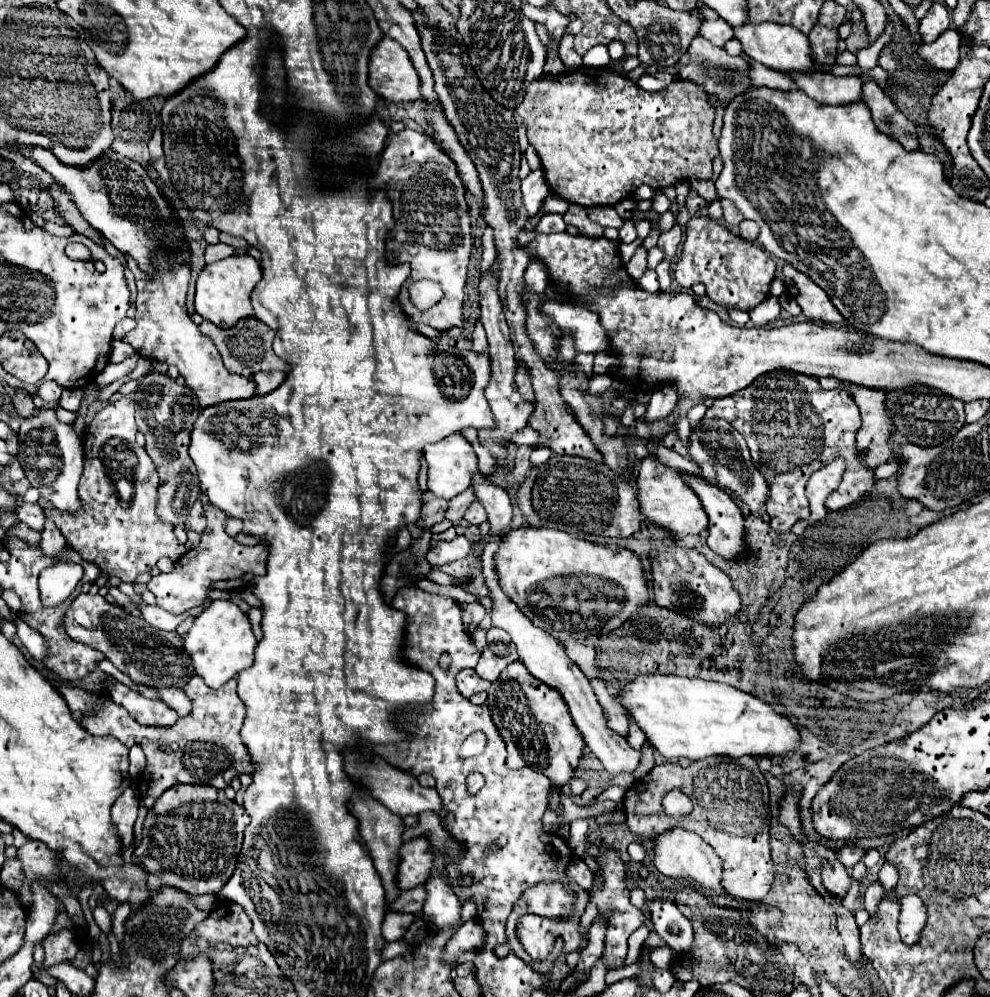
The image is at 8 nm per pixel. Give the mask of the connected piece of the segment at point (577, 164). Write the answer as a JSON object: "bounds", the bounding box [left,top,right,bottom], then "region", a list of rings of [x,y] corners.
{"bounds":[513,66,719,206],"region":[[[579,66],[573,70],[567,70],[563,74],[543,74],[535,80],[531,80],[529,88],[527,88],[527,96],[523,98],[523,104],[519,104],[519,108],[513,110],[515,122],[517,126],[525,126],[527,128],[527,138],[529,144],[537,150],[539,158],[541,158],[541,166],[543,166],[543,174],[545,180],[551,188],[551,192],[563,196],[563,200],[567,202],[575,202],[579,206],[613,206],[629,196],[633,196],[633,192],[641,186],[647,184],[653,190],[663,190],[669,186],[675,186],[677,182],[683,180],[703,180],[703,178],[711,178],[711,162],[713,158],[719,154],[717,150],[717,140],[713,136],[713,118],[715,118],[715,108],[709,104],[707,94],[703,92],[703,88],[699,88],[699,84],[689,84],[691,80],[673,80],[665,90],[659,92],[647,92],[643,88],[637,86],[637,82],[633,82],[631,78],[617,74],[611,68],[591,68],[591,66]]]}

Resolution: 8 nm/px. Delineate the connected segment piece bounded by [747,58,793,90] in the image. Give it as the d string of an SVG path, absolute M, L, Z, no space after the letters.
M747 58L749 64L749 80L753 86L769 86L769 88L781 88L781 90L791 90L793 88L793 80L777 70L765 68L763 64L759 64L753 58Z

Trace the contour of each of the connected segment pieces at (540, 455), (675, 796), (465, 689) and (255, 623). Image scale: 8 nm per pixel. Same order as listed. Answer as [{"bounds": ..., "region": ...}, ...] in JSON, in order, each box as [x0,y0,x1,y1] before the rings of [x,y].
[{"bounds":[531,444,553,466],"region":[[[541,444],[541,446],[537,446],[537,448],[531,450],[531,464],[533,464],[533,466],[541,466],[541,464],[545,464],[551,456],[553,456],[553,450],[551,450],[547,444]]]},{"bounds":[661,790,693,816],"region":[[[671,790],[663,796],[661,800],[663,804],[663,810],[667,816],[687,816],[691,814],[693,810],[693,804],[691,804],[691,798],[687,794],[683,794],[681,790]]]},{"bounds":[457,670,491,698],"region":[[[461,670],[461,672],[457,674],[457,688],[459,688],[459,692],[461,692],[465,698],[469,698],[469,696],[475,694],[475,692],[489,690],[489,686],[491,686],[491,682],[479,678],[475,670]]]},{"bounds":[247,607,262,642],"region":[[[251,607],[247,615],[251,622],[254,636],[257,642],[259,642],[259,640],[261,640],[262,638],[262,632],[261,632],[262,611],[259,608]]]}]

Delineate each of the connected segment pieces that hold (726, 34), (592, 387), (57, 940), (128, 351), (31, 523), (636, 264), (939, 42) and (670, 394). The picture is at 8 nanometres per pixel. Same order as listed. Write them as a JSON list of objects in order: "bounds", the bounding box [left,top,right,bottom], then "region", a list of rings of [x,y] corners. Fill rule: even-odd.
[{"bounds":[699,18,733,46],"region":[[[721,18],[715,22],[703,22],[699,32],[701,32],[701,36],[705,36],[715,46],[725,46],[725,42],[733,38],[733,28]]]},{"bounds":[587,374,613,396],"region":[[[591,374],[589,376],[589,384],[587,384],[587,392],[591,392],[593,396],[601,396],[603,392],[607,392],[613,386],[613,378],[605,376],[605,374]]]},{"bounds":[43,928,79,964],"region":[[[67,928],[49,934],[43,940],[45,948],[45,964],[59,964],[63,960],[73,960],[75,952],[79,952],[79,944],[75,944],[75,932],[67,932]]]},{"bounds":[110,340,135,363],"region":[[[113,340],[111,344],[110,361],[119,363],[131,356],[135,350],[121,340]]]},{"bounds":[17,502,45,532],"region":[[[23,502],[23,504],[17,508],[17,518],[19,518],[23,524],[27,524],[29,528],[33,528],[33,530],[37,530],[37,532],[43,532],[45,514],[43,514],[43,510],[41,510],[39,504],[25,504],[25,502]]]},{"bounds":[625,246,647,280],"region":[[[639,246],[625,267],[628,274],[634,280],[638,280],[647,270],[647,250]]]},{"bounds":[919,28,961,72],"region":[[[949,28],[935,42],[923,44],[919,48],[919,54],[927,64],[939,70],[953,72],[959,66],[959,46],[961,46],[961,34]]]},{"bounds":[645,388,677,422],"region":[[[657,388],[653,394],[651,394],[651,400],[647,404],[647,412],[645,412],[645,418],[649,422],[655,422],[655,420],[661,420],[661,418],[667,418],[673,408],[677,406],[677,392],[675,388]]]}]

